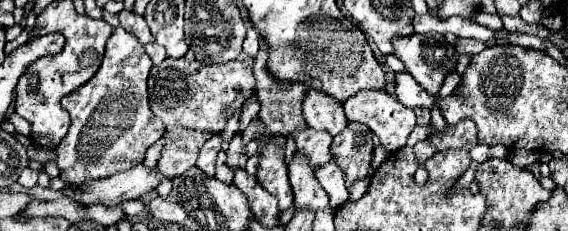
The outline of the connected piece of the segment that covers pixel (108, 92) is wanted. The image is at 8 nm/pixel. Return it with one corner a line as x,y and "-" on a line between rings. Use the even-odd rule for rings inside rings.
115,27
95,77
61,99
61,105
71,115
69,133
55,149
61,179
77,187
87,179
105,179
127,171
139,165
145,159
145,151
163,137
165,125
149,109
147,77
151,67
145,47
123,27

